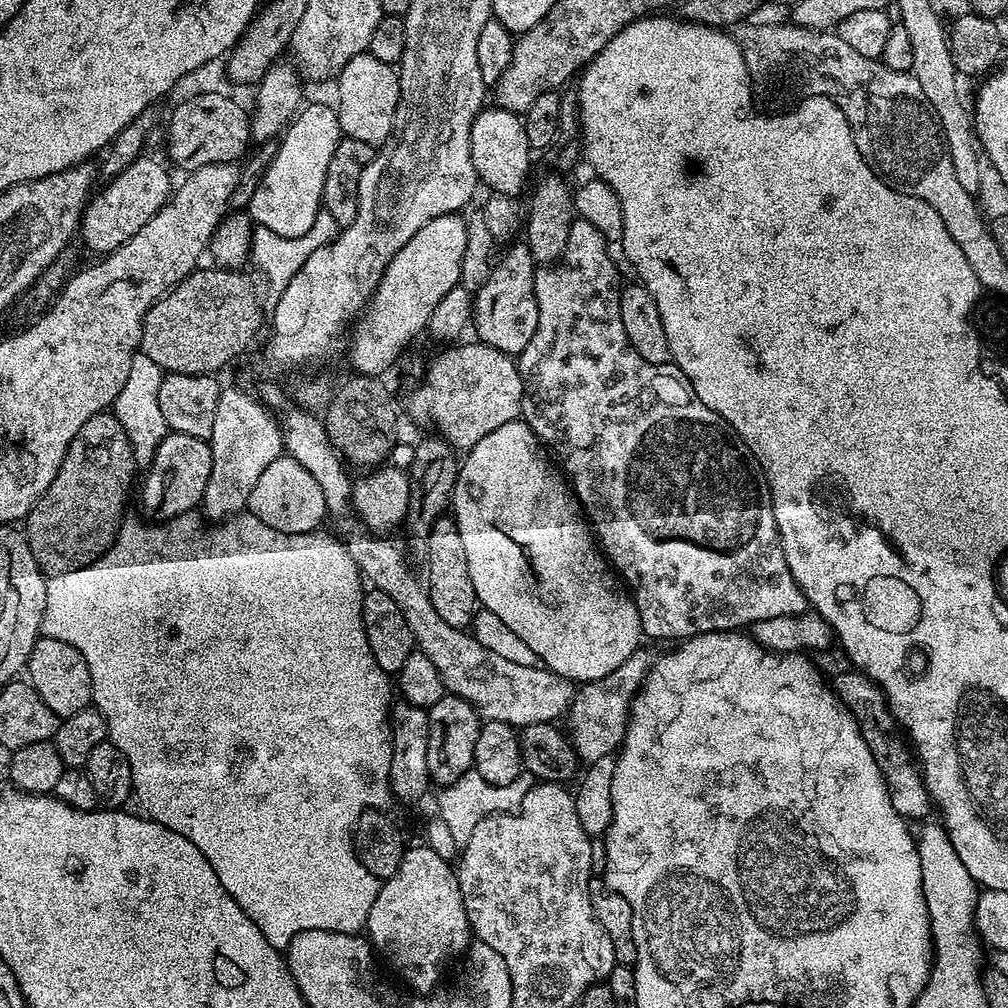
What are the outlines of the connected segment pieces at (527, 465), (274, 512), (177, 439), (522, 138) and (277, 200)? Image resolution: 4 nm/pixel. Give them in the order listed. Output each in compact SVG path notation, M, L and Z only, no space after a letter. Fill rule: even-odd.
M520 418L506 422L506 426L498 426L498 430L486 434L482 442L467 449L465 456L468 457L465 460L463 457L458 464L450 512L458 526L458 534L462 534L462 543L466 549L466 566L470 570L470 582L474 582L477 601L486 610L498 614L498 618L502 618L502 622L506 622L506 626L510 626L510 630L514 630L514 634L518 634L518 638L522 638L522 642L526 642L526 646L530 646L530 650L538 654L543 667L558 673L562 678L588 684L591 680L606 678L610 670L618 670L618 666L622 666L622 662L626 662L626 658L630 658L630 654L634 654L641 647L642 633L636 603L623 587L616 588L617 577L610 571L610 565L594 539L594 533L579 503L574 499L569 481L558 471L557 465L542 447L532 427Z
M281 454L266 466L266 470L262 470L254 490L250 490L247 511L266 522L266 526L274 526L274 530L282 530L286 534L317 531L328 516L326 498L322 498L318 482L314 482L314 477L287 454Z
M169 431L164 441L154 450L154 458L143 469L144 481L139 481L140 504L145 517L156 522L173 520L201 507L206 482L210 482L212 446L208 440L190 434ZM196 508L196 509L192 509Z
M495 106L485 107L474 118L470 134L472 161L479 183L501 196L519 197L528 180L528 167L532 164L534 149L528 145L524 120L515 112Z
M331 103L307 104L284 128L274 162L258 182L258 190L254 190L246 209L257 225L270 226L280 236L301 236L314 226L314 218L322 211L326 170L342 139L340 119Z

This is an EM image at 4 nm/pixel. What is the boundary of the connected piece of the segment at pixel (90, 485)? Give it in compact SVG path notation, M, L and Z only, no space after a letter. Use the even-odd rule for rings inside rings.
M108 410L91 416L82 430L74 434L74 442L70 442L54 482L28 511L22 532L36 565L45 573L55 574L78 570L103 556L122 527L126 516L124 503L128 491L133 491L132 475L136 471L138 465L122 422Z

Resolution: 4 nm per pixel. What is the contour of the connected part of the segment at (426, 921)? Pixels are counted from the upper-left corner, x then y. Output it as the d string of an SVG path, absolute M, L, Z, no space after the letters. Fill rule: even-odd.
M427 846L405 847L402 862L398 862L398 870L394 870L394 874L381 883L378 898L374 898L374 906L370 906L366 939L372 945L375 955L383 963L385 960L390 967L396 968L397 974L409 984L407 987L413 993L427 994L441 983L439 964L446 963L451 956L459 957L467 953L473 936L474 933L468 926L462 890L453 865Z

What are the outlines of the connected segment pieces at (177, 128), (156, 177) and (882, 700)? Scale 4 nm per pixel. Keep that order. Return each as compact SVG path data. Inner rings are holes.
M201 94L175 106L168 120L168 156L185 173L202 166L239 161L249 151L253 143L249 109L231 100L228 94Z
M147 158L130 162L105 184L108 185L83 205L78 229L79 239L84 239L84 244L90 251L100 252L96 254L110 253L134 238L134 234L138 234L138 230L142 230L142 226L154 218L156 211L174 192L174 180L168 177L167 170L158 161Z
M847 670L848 672L840 672L836 677L831 677L830 683L832 690L835 692L836 697L850 709L852 716L858 722L860 733L864 735L864 741L872 746L872 753L878 762L878 766L882 770L884 780L888 783L888 793L892 796L892 805L894 810L898 810L898 814L904 817L909 822L915 820L923 821L927 814L928 808L930 809L930 797L928 788L924 785L924 773L920 770L920 765L914 755L913 749L909 747L903 739L899 740L892 731L897 731L898 725L892 718L892 710L888 706L888 697L885 696L883 690L877 686L875 682L869 677L865 676L863 672L855 670Z

